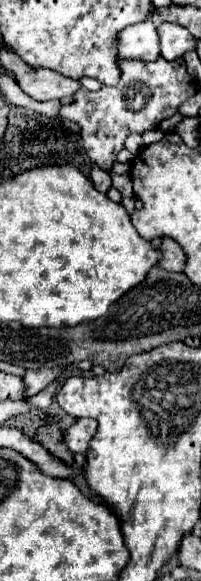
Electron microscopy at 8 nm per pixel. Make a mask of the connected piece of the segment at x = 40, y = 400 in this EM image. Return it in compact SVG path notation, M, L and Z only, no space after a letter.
M53 381L47 388L43 389L34 397L29 398L27 401L32 405L40 407L41 410L46 410L53 402L53 396L57 392L58 381Z

